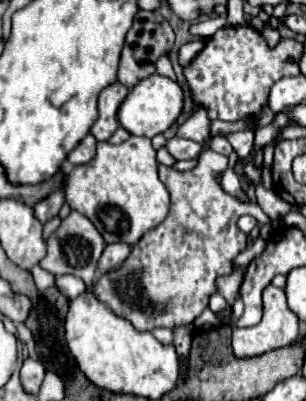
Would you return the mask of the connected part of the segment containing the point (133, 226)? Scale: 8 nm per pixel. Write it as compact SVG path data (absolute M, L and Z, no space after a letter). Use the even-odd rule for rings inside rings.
M130 136L122 144L98 142L98 152L86 166L76 166L68 174L66 202L72 210L90 218L106 244L118 240L134 246L148 230L154 230L168 212L168 192L158 180L156 150L150 138Z

